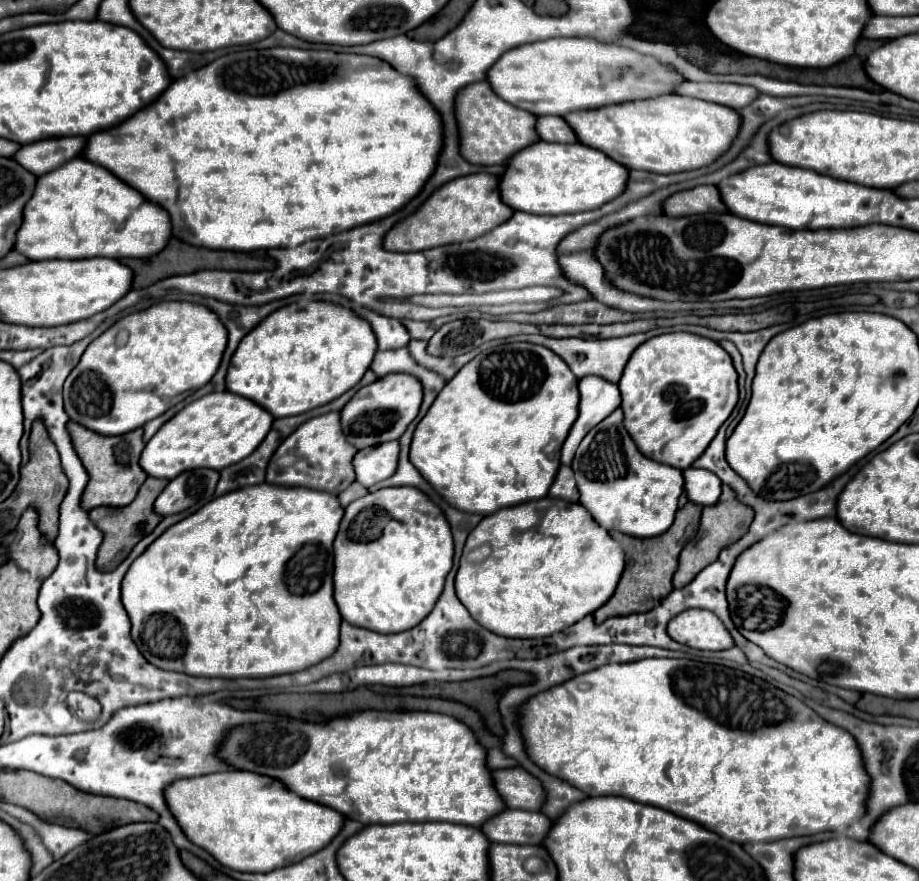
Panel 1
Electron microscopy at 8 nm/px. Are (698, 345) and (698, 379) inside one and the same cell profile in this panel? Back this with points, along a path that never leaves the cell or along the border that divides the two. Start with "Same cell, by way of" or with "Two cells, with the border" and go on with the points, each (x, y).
Same cell, by way of (695, 360), (699, 379)

